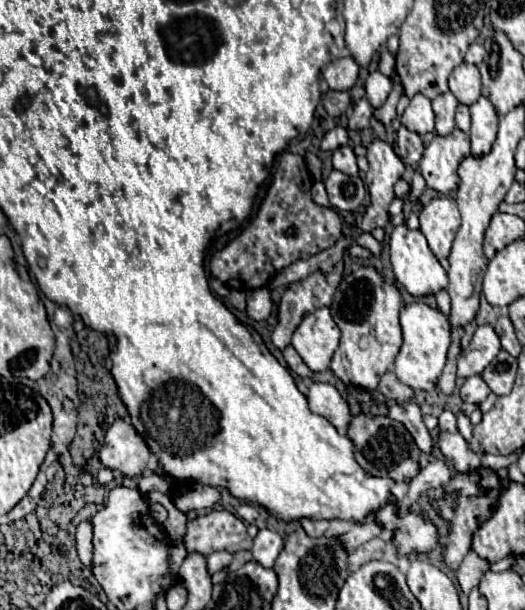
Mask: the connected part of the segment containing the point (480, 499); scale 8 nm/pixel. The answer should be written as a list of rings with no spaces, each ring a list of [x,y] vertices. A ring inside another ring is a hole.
[[[479,467],[477,471],[471,471],[461,475],[457,473],[449,487],[445,487],[445,497],[441,501],[437,501],[437,507],[439,507],[439,515],[449,521],[449,543],[447,543],[447,549],[445,549],[445,563],[451,567],[451,569],[457,569],[465,557],[465,553],[471,549],[471,537],[475,533],[475,529],[487,521],[487,517],[493,515],[495,507],[497,507],[497,499],[499,499],[499,493],[501,493],[501,485],[499,485],[499,477],[497,473],[493,473],[491,469],[485,469],[485,467]],[[451,491],[459,491],[459,499],[457,499],[457,511],[451,509]]]

